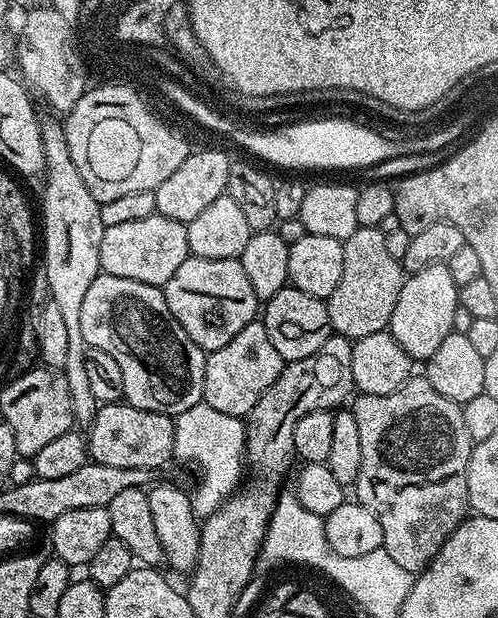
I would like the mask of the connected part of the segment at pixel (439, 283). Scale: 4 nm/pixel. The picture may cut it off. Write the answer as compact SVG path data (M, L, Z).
M447 264L426 267L405 280L402 295L398 295L398 303L394 303L390 331L394 339L398 339L402 351L406 351L406 355L410 355L413 362L427 362L428 357L438 351L442 339L446 339L446 335L453 332L457 304L458 286L451 278Z

